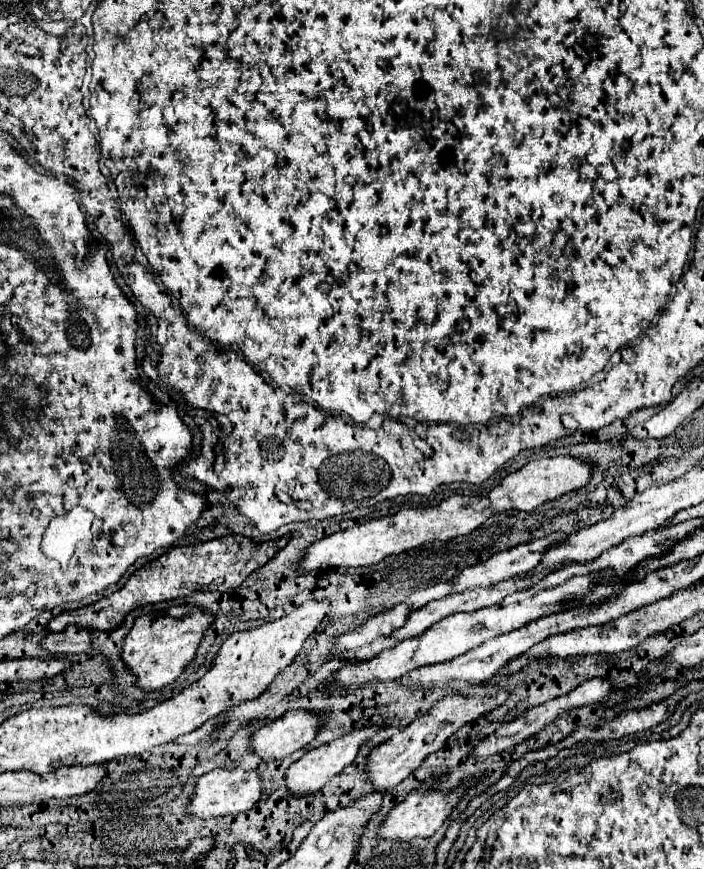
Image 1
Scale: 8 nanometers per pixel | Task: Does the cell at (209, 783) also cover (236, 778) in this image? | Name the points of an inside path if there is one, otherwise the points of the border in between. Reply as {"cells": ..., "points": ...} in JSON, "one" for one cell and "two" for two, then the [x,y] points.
{"cells":"one","points":[[223,785]]}

